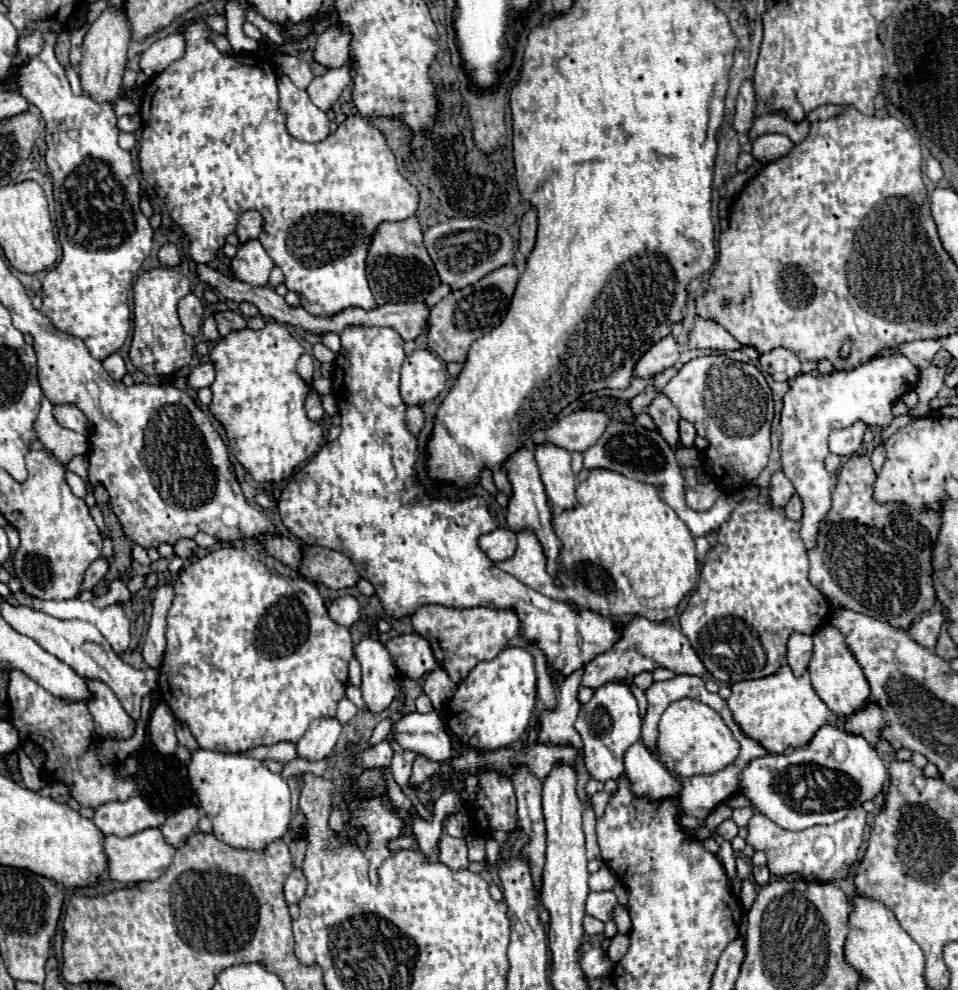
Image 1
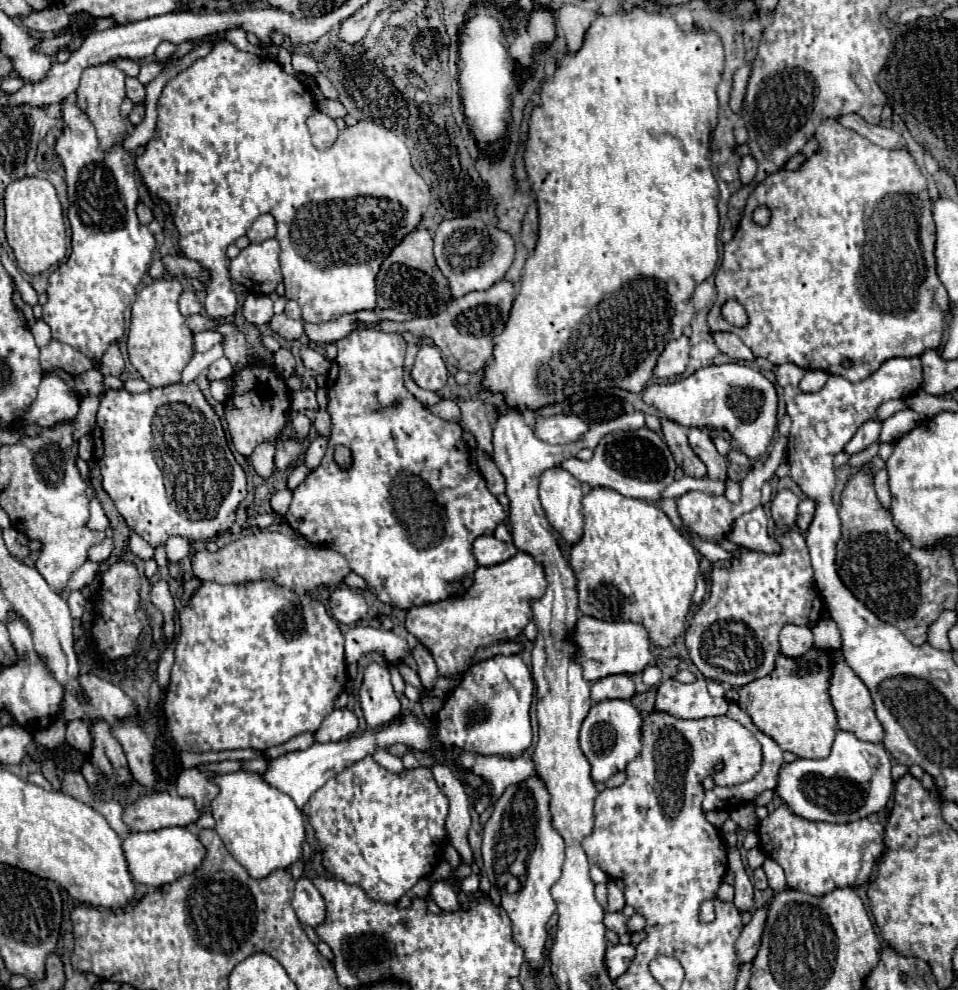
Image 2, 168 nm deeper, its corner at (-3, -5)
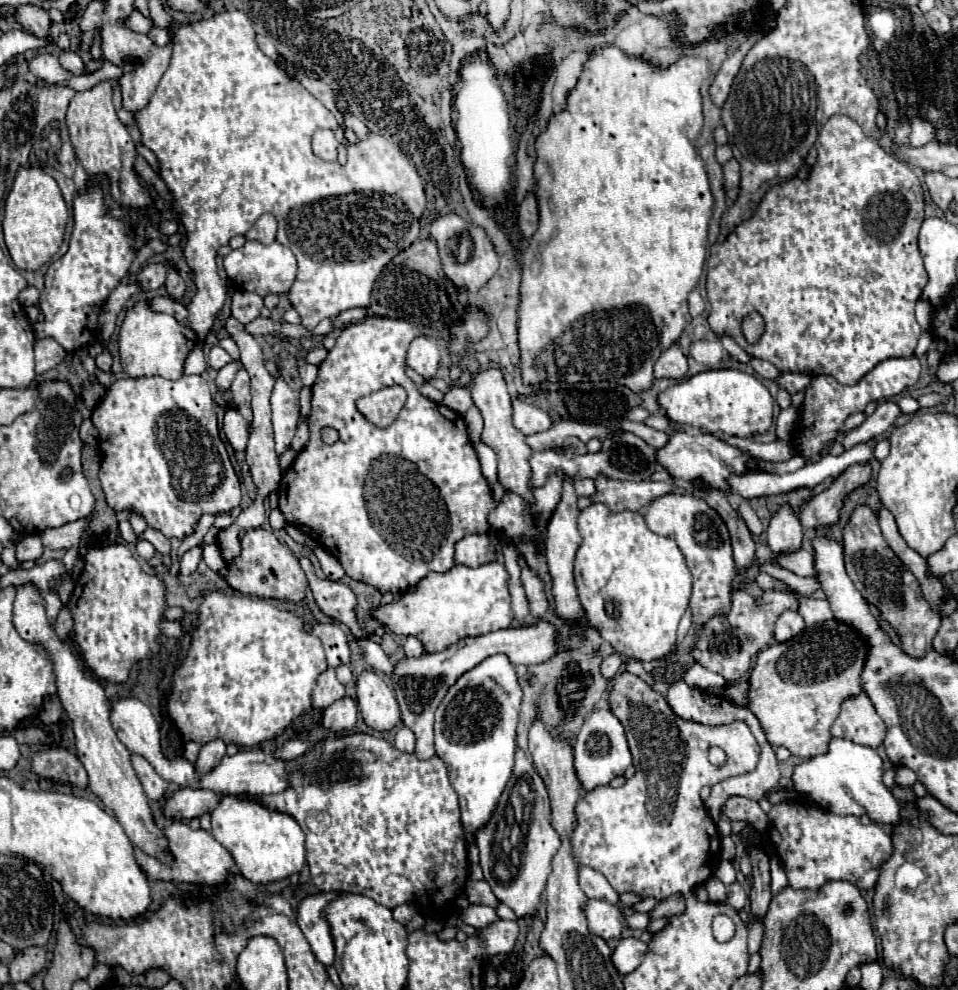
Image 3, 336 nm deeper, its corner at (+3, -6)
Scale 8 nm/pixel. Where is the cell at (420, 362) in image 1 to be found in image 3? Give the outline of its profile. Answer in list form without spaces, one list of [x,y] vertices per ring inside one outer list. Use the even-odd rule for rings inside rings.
[[[420,336],[410,344],[406,362],[408,362],[408,366],[414,368],[414,372],[418,372],[420,376],[430,380],[430,378],[434,378],[434,374],[438,370],[440,354],[438,354],[438,348],[426,336]]]

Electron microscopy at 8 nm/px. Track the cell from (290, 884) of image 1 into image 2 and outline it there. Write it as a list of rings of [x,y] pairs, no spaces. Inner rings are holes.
[[[306,877],[296,881],[296,889],[292,895],[292,907],[298,915],[298,919],[304,925],[318,927],[326,921],[326,903],[320,891],[314,887],[314,883]]]

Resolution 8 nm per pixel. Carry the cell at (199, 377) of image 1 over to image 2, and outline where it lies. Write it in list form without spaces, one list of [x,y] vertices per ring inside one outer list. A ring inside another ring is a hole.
[[[220,357],[220,359],[216,359],[216,361],[210,365],[210,369],[208,369],[208,379],[210,379],[210,381],[224,379],[224,377],[230,377],[230,373],[234,373],[232,363],[230,363],[226,357]]]

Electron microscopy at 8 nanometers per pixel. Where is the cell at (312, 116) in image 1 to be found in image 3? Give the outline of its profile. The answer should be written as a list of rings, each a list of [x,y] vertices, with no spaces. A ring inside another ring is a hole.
[[[318,130],[312,136],[312,150],[322,160],[336,160],[336,148],[338,148],[338,140],[332,130]]]

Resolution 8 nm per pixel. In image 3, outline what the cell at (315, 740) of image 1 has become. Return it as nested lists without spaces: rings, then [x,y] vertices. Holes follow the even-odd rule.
[[[342,698],[342,700],[336,700],[334,704],[330,704],[324,710],[322,726],[332,734],[350,732],[356,724],[356,718],[358,718],[356,702],[352,698]]]

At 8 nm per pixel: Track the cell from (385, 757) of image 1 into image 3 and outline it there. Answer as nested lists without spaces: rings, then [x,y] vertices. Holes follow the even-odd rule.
[[[402,726],[394,738],[394,746],[402,752],[414,752],[414,734],[410,728]]]

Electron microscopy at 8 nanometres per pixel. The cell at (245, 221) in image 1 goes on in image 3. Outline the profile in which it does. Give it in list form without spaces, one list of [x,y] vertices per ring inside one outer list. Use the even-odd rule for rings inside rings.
[[[262,214],[244,236],[246,240],[272,244],[276,240],[276,218],[272,214]]]

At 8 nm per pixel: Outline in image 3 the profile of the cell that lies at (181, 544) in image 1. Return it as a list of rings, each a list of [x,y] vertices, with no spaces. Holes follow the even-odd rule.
[[[264,528],[248,530],[246,536],[242,536],[240,544],[242,552],[230,562],[228,574],[224,578],[228,586],[232,586],[242,594],[260,598],[276,598],[286,602],[300,602],[304,598],[308,588],[308,578],[300,568],[298,558],[282,542],[278,542],[278,538],[272,532]]]

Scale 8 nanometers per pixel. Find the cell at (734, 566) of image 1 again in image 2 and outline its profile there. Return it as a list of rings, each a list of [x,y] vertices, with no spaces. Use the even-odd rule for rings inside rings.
[[[798,529],[784,531],[776,537],[782,543],[782,553],[776,557],[768,557],[756,551],[738,551],[738,559],[732,561],[730,569],[714,569],[712,571],[712,591],[708,601],[704,601],[694,613],[688,629],[686,629],[686,651],[692,663],[706,679],[714,679],[726,683],[730,687],[742,687],[754,679],[766,677],[774,669],[774,659],[780,653],[778,633],[786,623],[796,625],[816,625],[822,619],[824,603],[814,589],[814,575],[810,567],[810,555],[804,537]]]

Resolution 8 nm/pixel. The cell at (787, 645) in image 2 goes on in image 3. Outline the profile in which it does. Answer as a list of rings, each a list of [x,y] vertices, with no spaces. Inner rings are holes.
[[[786,610],[776,622],[774,640],[776,642],[788,642],[790,638],[794,638],[794,634],[800,634],[804,628],[806,628],[806,624],[804,624],[802,616],[798,612]]]

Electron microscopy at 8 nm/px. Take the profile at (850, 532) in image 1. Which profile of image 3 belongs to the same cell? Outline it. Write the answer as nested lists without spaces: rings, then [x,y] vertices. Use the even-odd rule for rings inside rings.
[[[858,504],[850,514],[842,530],[842,546],[846,572],[850,580],[854,582],[856,590],[864,596],[864,600],[878,608],[880,620],[886,622],[888,628],[892,628],[904,652],[920,658],[928,650],[932,650],[932,638],[940,626],[942,612],[932,610],[932,606],[924,600],[918,582],[904,584],[902,574],[906,572],[906,566],[882,538],[882,532],[878,528],[878,516],[866,504]]]

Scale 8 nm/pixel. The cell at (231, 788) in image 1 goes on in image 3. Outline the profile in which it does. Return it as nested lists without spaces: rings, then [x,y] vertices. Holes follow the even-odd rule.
[[[224,794],[212,810],[212,836],[226,846],[244,878],[254,884],[268,884],[300,872],[306,860],[304,832],[298,822],[284,812],[270,810],[254,798]]]

